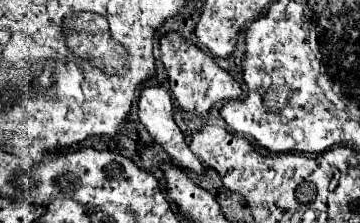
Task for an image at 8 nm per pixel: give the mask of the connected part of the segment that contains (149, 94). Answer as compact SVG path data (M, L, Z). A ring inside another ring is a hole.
M149 86L141 90L139 120L151 134L151 138L163 146L171 160L189 172L203 174L205 168L199 158L189 150L179 126L173 120L173 102L165 88ZM195 156L195 158L193 158Z

